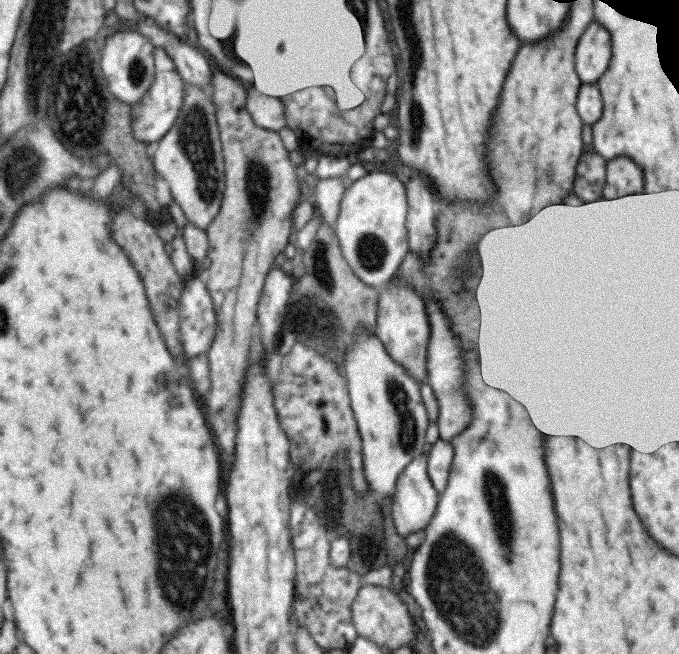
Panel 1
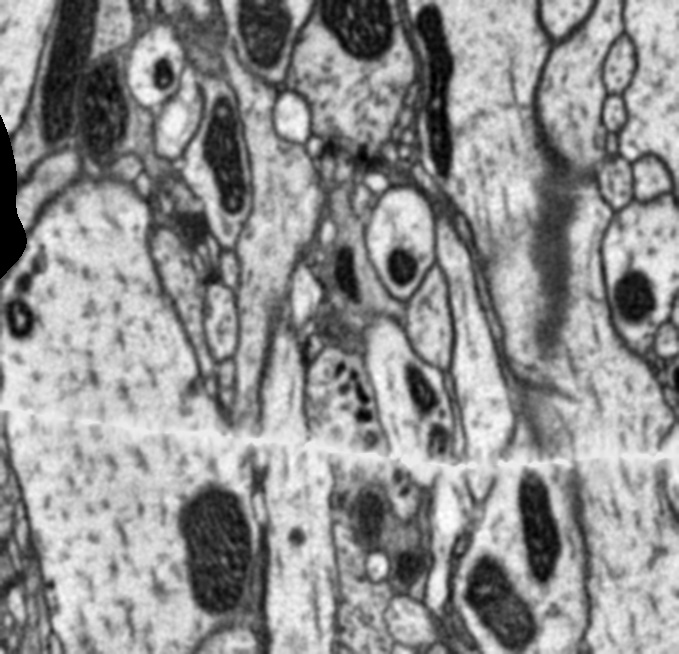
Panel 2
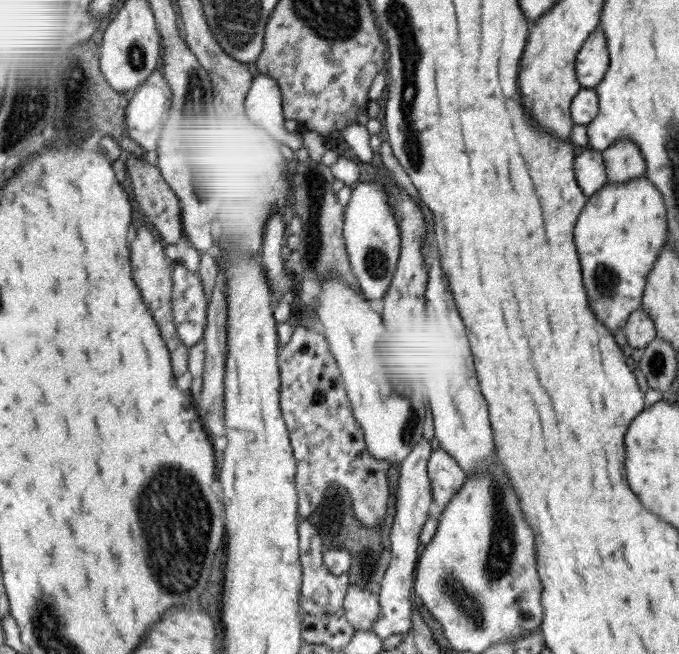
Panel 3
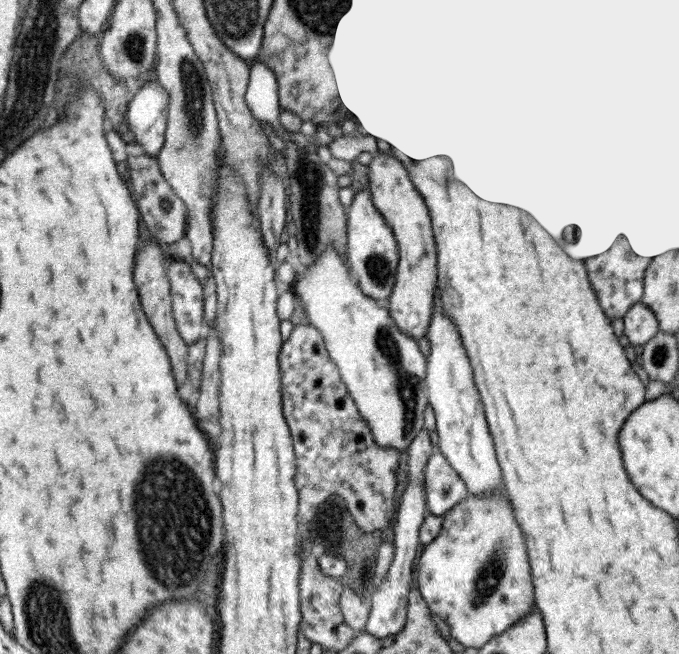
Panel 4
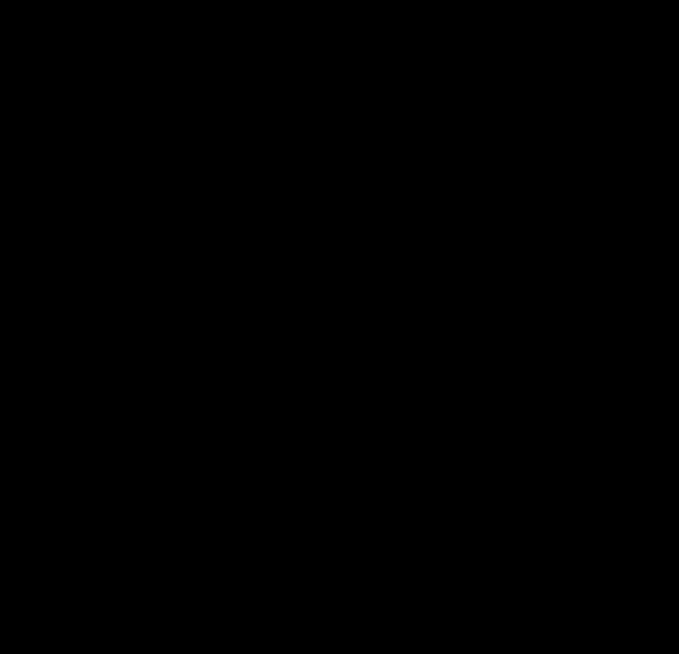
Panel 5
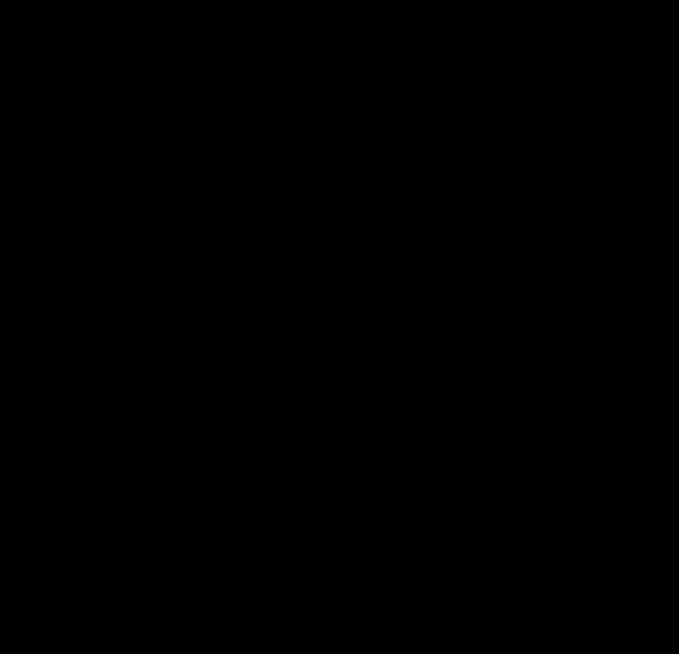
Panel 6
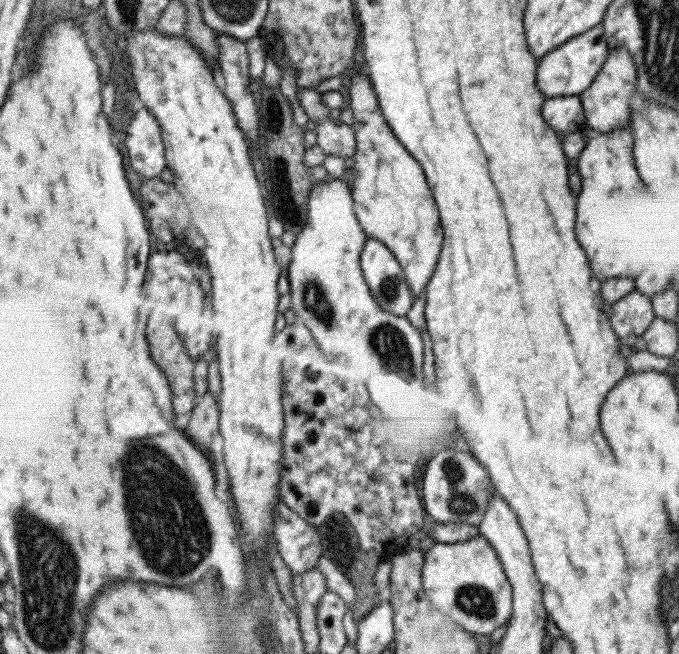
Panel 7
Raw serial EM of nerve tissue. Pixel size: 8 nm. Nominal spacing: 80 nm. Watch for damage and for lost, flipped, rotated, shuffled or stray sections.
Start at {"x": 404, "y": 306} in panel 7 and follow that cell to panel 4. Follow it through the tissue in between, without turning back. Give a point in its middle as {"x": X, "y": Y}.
{"x": 373, "y": 253}

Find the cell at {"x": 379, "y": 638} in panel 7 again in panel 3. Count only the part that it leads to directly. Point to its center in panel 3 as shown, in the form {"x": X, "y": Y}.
{"x": 415, "y": 497}

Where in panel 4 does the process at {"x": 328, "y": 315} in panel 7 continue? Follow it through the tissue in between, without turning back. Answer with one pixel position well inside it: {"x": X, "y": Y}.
{"x": 387, "y": 374}

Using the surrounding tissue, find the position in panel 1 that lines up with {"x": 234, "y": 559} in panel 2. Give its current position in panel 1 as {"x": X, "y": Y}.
{"x": 196, "y": 548}

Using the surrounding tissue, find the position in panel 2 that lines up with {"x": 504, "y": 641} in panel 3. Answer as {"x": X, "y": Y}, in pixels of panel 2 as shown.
{"x": 543, "y": 651}

